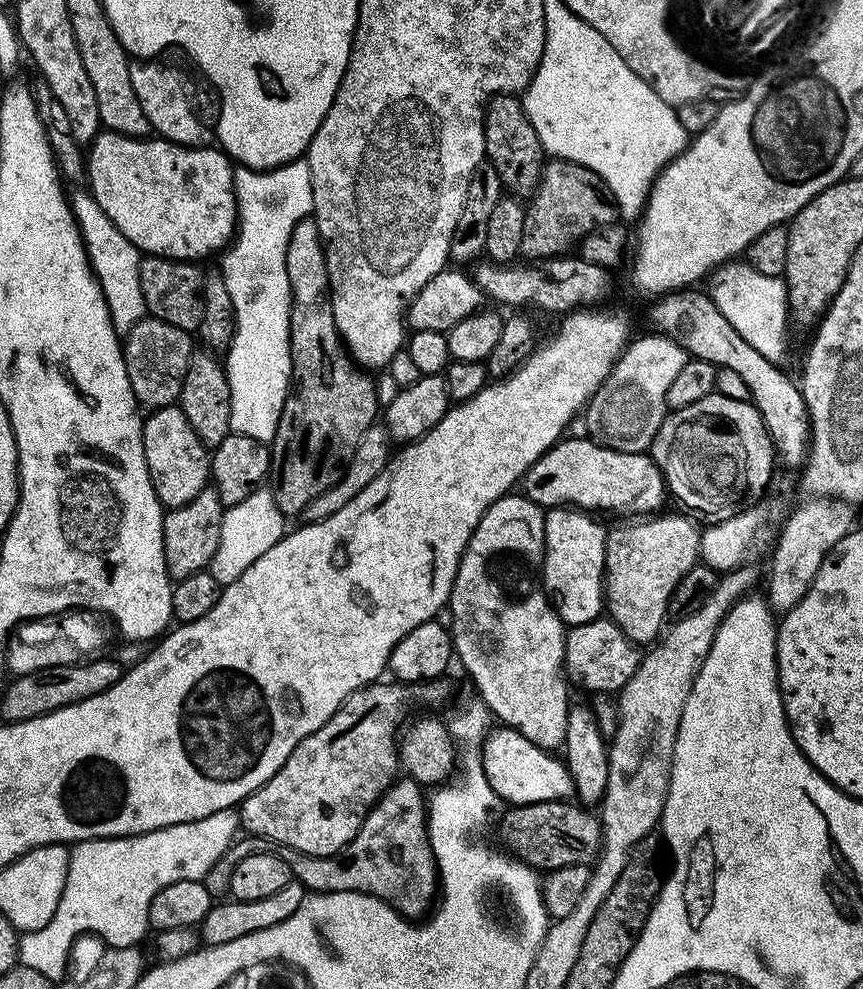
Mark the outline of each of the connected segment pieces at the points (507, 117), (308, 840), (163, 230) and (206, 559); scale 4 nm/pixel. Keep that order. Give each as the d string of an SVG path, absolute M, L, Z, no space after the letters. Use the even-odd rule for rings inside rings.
M500 93L492 96L485 105L484 150L509 193L528 196L535 191L543 172L546 153L533 123L525 113L523 103L515 95Z
M443 679L407 687L399 682L384 683L368 684L354 690L354 694L345 698L344 705L325 724L294 746L290 758L282 762L280 769L261 788L254 790L238 805L240 823L247 835L263 837L273 845L293 848L311 856L332 856L353 840L368 811L397 779L398 729L405 723L408 700L412 704L440 704L448 696Z
M104 130L87 149L86 159L92 197L141 253L200 262L203 256L223 253L232 243L236 234L234 164L219 147L187 148L163 138L137 138Z
M203 488L195 498L186 502L186 506L165 511L162 538L164 539L164 557L169 577L173 581L190 578L190 574L205 571L211 565L218 550L218 538L222 538L222 522L226 509L218 498L215 488Z

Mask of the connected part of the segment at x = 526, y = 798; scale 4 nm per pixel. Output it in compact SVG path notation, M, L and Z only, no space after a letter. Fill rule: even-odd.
M496 726L485 735L480 745L480 761L484 776L490 782L494 794L508 806L537 804L547 800L563 800L574 792L572 775L563 759L554 757L538 747L530 738L507 726ZM496 728L496 729L495 729Z

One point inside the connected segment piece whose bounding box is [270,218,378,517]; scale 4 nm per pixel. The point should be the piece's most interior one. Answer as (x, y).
(332, 402)

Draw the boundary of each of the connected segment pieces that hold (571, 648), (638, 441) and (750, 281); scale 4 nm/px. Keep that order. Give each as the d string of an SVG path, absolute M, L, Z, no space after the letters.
M599 618L589 624L569 627L564 638L564 667L573 681L577 680L592 694L616 694L634 678L642 659L641 645L628 638L611 618Z
M640 336L631 341L612 367L612 373L586 405L587 435L598 444L619 452L648 452L670 409L666 390L678 378L682 366L690 359L688 349L671 336Z
M729 262L715 269L716 281L712 284L710 295L712 301L726 314L726 322L758 350L768 360L783 361L788 352L788 324L790 311L788 307L788 285L783 279L758 274L746 262Z

